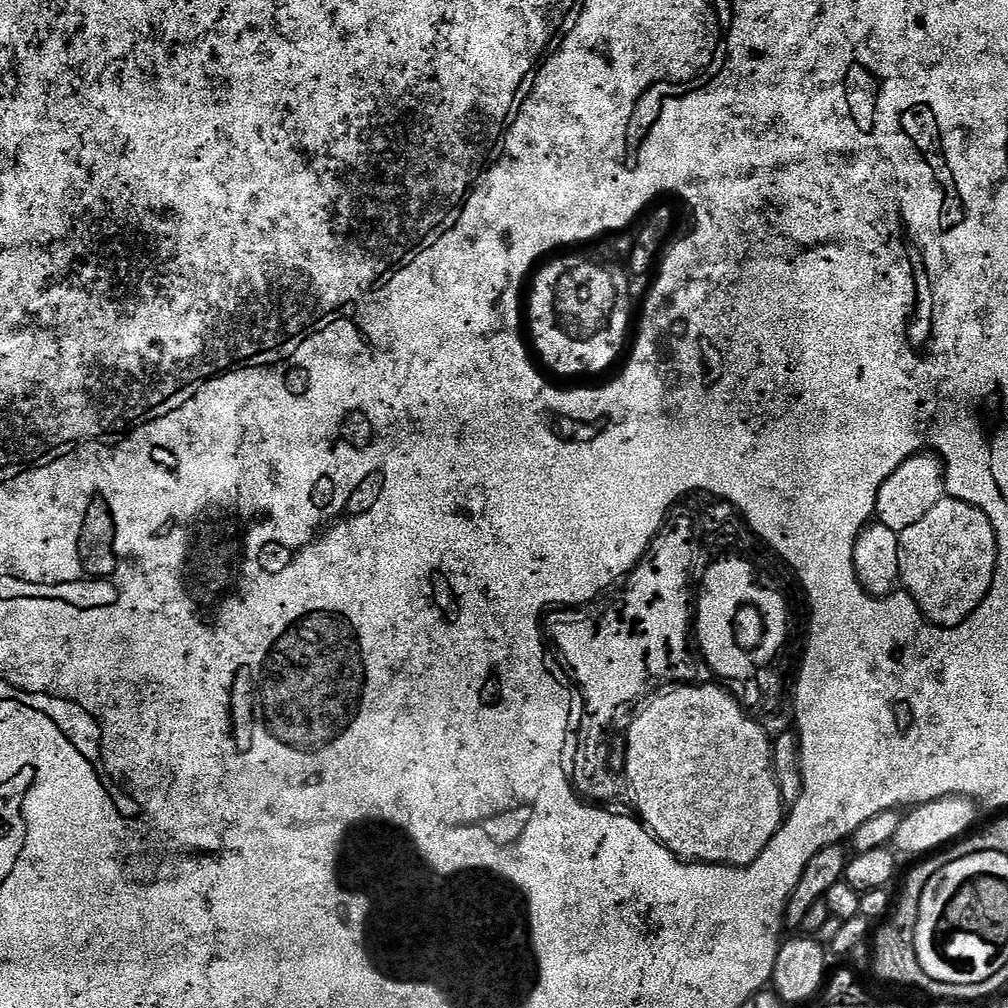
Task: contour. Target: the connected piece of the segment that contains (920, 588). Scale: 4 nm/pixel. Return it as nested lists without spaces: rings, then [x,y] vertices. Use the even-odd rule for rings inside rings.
[[[945,498],[914,526],[899,534],[899,583],[927,623],[937,628],[963,624],[992,589],[996,569],[996,535],[982,510],[961,500]]]

